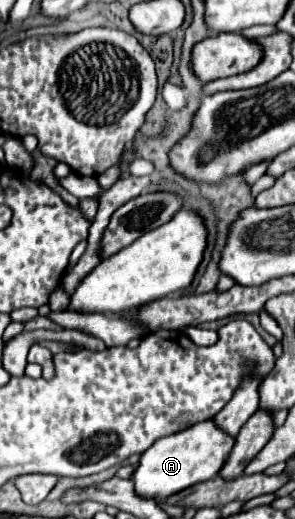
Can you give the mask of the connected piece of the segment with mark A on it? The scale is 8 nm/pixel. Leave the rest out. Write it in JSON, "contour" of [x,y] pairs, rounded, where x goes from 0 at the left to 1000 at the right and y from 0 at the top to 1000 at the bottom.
{"contour":[[[725,809],[671,813],[603,836],[529,848],[475,882],[475,894],[447,917],[461,952],[481,960],[569,960],[637,936],[725,921],[753,906],[793,852],[800,844],[739,825]]]}

